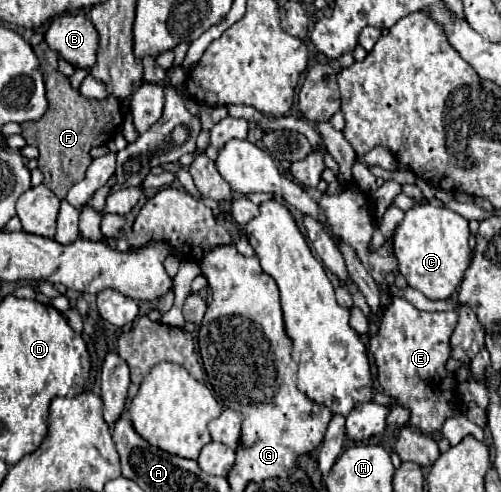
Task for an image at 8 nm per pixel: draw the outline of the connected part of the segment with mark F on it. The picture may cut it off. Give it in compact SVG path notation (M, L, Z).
M44 41L38 47L34 47L34 53L40 61L42 77L46 83L48 111L42 119L38 119L34 123L24 123L22 135L28 145L38 147L38 151L40 151L38 169L50 179L48 187L54 191L54 195L64 199L66 193L84 179L84 173L92 161L90 149L98 147L114 137L118 125L122 123L122 111L120 111L120 105L116 101L112 101L110 97L102 99L102 101L88 99L90 107L86 107L86 97L82 97L78 89L72 89L66 75L56 71L58 55Z

